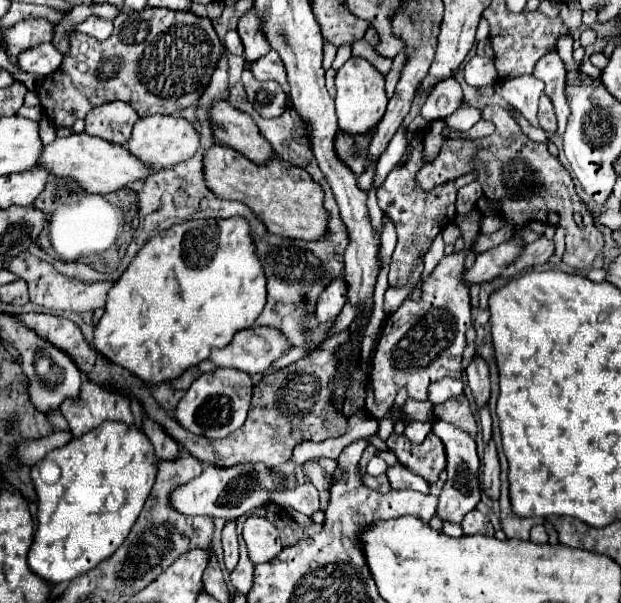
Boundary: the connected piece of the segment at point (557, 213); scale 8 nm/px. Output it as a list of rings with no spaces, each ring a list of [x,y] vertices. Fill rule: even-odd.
[[[486,105],[482,109],[482,119],[494,123],[496,131],[488,137],[472,139],[472,141],[446,137],[438,159],[434,159],[430,165],[424,165],[418,171],[416,175],[418,187],[430,191],[438,185],[454,181],[460,175],[476,173],[478,175],[476,181],[480,181],[486,199],[498,203],[498,211],[510,227],[518,229],[532,221],[540,221],[552,227],[564,227],[566,251],[562,255],[562,261],[586,273],[592,267],[594,257],[602,251],[604,237],[594,225],[588,209],[582,205],[570,173],[558,163],[556,157],[548,153],[546,143],[530,141],[504,107]],[[574,213],[582,213],[582,225],[574,223],[572,219]]]

